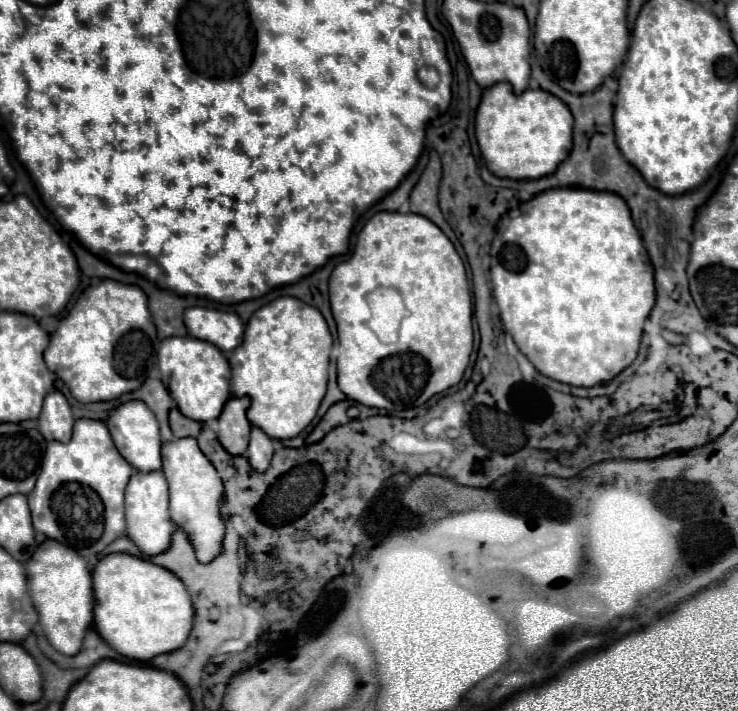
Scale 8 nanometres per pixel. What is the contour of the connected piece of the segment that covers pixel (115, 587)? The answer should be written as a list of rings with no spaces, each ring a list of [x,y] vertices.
[[[108,554],[92,570],[94,582],[94,628],[110,648],[134,660],[150,660],[158,654],[184,646],[194,608],[182,580],[170,570],[132,554]]]

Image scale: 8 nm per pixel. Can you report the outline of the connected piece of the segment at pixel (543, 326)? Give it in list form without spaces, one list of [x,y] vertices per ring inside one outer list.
[[[550,188],[534,196],[532,200],[524,202],[520,208],[510,210],[498,228],[498,236],[492,242],[492,262],[490,262],[490,274],[492,274],[492,294],[500,308],[500,318],[504,324],[504,330],[514,338],[520,352],[534,364],[538,372],[544,376],[570,384],[570,386],[598,386],[606,380],[612,380],[618,372],[622,372],[626,366],[630,366],[638,354],[640,338],[642,338],[642,326],[648,318],[652,306],[654,306],[654,268],[650,264],[648,252],[642,244],[642,238],[632,222],[630,208],[618,194],[612,192],[594,192],[584,188]]]

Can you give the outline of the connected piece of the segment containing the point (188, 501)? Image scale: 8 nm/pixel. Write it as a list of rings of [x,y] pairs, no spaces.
[[[178,438],[166,442],[162,446],[164,460],[164,476],[170,486],[170,516],[178,528],[188,532],[194,542],[194,550],[200,562],[210,562],[220,554],[222,544],[218,544],[224,536],[224,524],[220,514],[222,504],[222,480],[210,460],[200,452],[198,442],[194,438]]]

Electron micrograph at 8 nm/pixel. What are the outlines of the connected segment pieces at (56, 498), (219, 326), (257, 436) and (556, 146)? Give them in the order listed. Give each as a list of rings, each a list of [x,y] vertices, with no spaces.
[[[84,418],[82,420],[76,420],[74,434],[72,434],[72,440],[70,442],[66,442],[66,444],[56,442],[56,440],[48,442],[48,448],[46,448],[46,454],[44,454],[44,462],[42,462],[42,472],[40,472],[40,476],[36,480],[34,490],[28,494],[28,504],[30,504],[30,512],[32,512],[34,530],[36,532],[42,532],[46,538],[54,538],[54,540],[60,540],[60,542],[64,538],[64,544],[70,546],[70,548],[74,548],[84,558],[100,554],[110,542],[114,542],[116,538],[124,536],[124,530],[126,530],[126,520],[124,520],[124,488],[126,488],[130,476],[132,476],[132,466],[120,456],[120,452],[116,452],[116,446],[112,444],[112,438],[110,438],[110,432],[108,432],[106,424],[100,422],[100,420],[84,420]]]
[[[188,308],[184,314],[184,324],[190,336],[208,340],[216,344],[222,352],[234,350],[242,342],[244,324],[234,312],[220,312],[212,308]]]
[[[252,426],[248,452],[250,452],[250,464],[262,472],[264,468],[268,468],[274,456],[274,440],[268,434],[264,434],[258,426]]]
[[[508,82],[486,88],[476,112],[476,138],[488,170],[500,178],[534,180],[548,176],[570,154],[572,114],[568,106],[546,90],[514,94]]]

